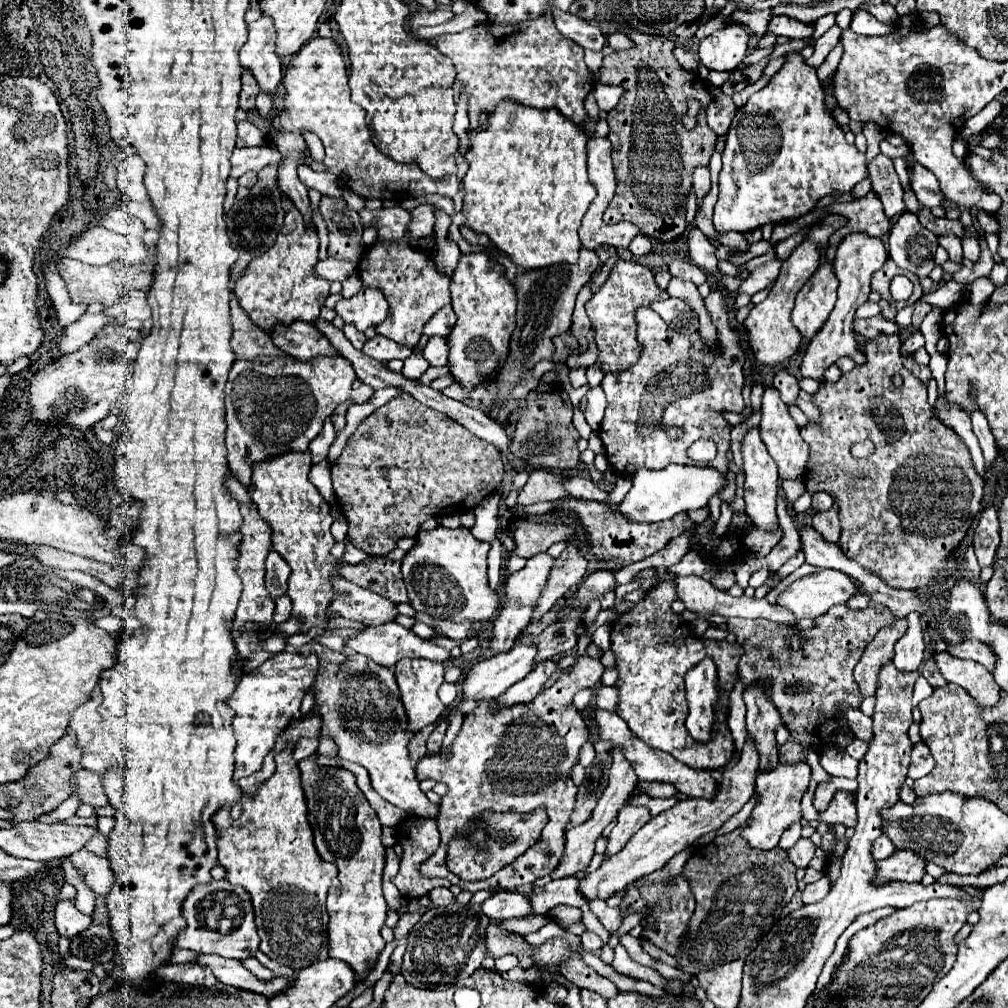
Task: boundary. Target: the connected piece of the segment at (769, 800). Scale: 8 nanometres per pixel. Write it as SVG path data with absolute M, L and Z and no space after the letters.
M778 762L774 770L762 770L762 774L758 774L756 778L756 792L760 794L760 802L750 814L750 826L742 832L746 842L750 842L750 846L758 850L772 850L778 844L782 832L792 822L798 822L802 818L800 800L802 794L808 790L808 786L810 786L810 766L806 762L794 762L794 764Z

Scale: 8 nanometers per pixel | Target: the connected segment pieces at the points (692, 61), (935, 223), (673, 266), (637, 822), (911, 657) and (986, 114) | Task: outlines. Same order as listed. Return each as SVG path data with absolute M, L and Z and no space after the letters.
M676 48L676 50L674 50L674 56L676 56L676 60L680 62L680 66L686 68L686 70L698 70L698 66L700 66L700 62L696 60L696 56L694 56L692 52L682 50L682 48Z
M922 208L918 212L918 220L924 228L932 230L936 236L942 234L954 234L958 238L964 238L964 224L960 220L948 220L948 218L936 218L930 214L928 208Z
M672 260L668 264L668 268L670 268L670 274L672 276L678 276L682 280L690 280L696 286L700 286L700 284L706 282L706 274L698 266L694 266L694 264L686 262L686 260Z
M634 790L630 794L630 798L624 802L620 814L618 814L618 824L616 828L610 832L608 836L608 848L606 848L606 856L616 854L618 850L622 850L622 846L626 846L626 842L634 836L634 830L640 830L648 820L650 820L650 810L646 806L632 806L632 798L642 796L642 790Z
M908 614L908 630L906 634L896 642L894 646L894 666L900 672L912 672L918 670L924 660L924 630L920 622L920 614Z
M1001 92L997 97L994 98L994 102L990 102L990 106L986 106L982 112L978 112L976 116L972 116L972 118L968 118L966 120L966 124L964 124L964 128L962 128L962 138L968 138L968 136L972 136L972 134L978 134L978 132L982 132L982 130L986 130L990 124L992 124L992 120L1002 112L1002 98L1006 96L1006 92Z

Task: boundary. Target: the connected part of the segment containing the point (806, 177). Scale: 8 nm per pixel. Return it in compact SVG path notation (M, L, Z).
M798 50L786 52L784 66L760 92L752 94L750 100L736 110L726 134L722 164L720 194L714 206L714 228L718 232L748 232L768 222L792 222L810 212L822 196L830 196L834 190L846 194L868 176L864 154L846 142L842 128L836 124L836 120L832 120L824 106L822 84L816 76L816 68L810 66Z

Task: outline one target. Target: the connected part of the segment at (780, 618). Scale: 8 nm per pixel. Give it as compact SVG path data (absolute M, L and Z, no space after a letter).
M700 576L676 578L676 592L678 592L678 600L682 600L690 612L694 612L698 618L704 618L704 620L708 620L716 612L716 614L726 616L726 618L732 618L732 616L740 616L740 618L766 618L766 620L772 620L776 624L788 624L788 626L794 626L798 622L786 608L770 604L764 598L762 600L746 598L746 596L732 598L728 592L722 592L722 590L714 588L708 580L700 578Z

